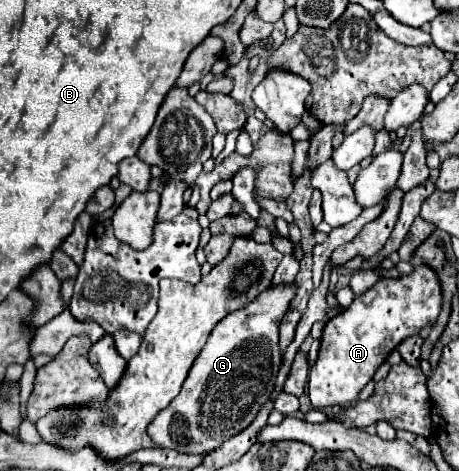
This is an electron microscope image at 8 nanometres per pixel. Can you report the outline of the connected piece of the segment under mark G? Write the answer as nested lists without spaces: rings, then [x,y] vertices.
[[[294,284],[268,288],[246,308],[228,314],[216,324],[206,346],[194,360],[180,394],[148,426],[148,436],[158,446],[184,446],[186,454],[210,452],[254,422],[276,386],[276,374],[282,362],[278,324],[294,292]]]

